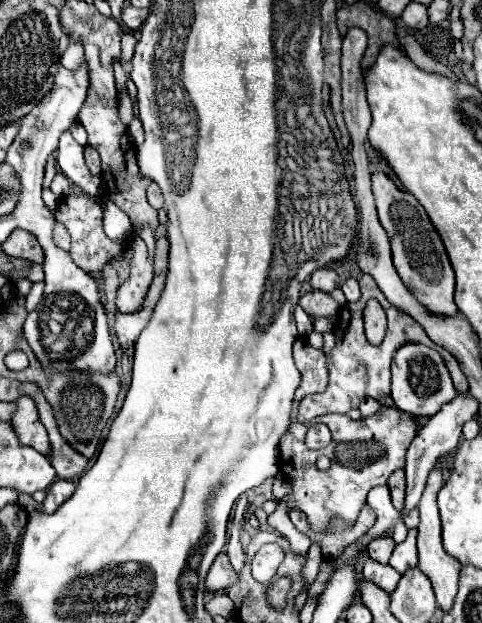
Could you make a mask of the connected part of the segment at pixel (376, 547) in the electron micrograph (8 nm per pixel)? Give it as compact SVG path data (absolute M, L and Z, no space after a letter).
M376 538L376 540L372 540L372 542L368 544L366 552L368 552L368 556L370 556L372 560L376 560L376 562L380 562L380 564L388 564L394 546L396 546L396 544L394 544L392 538Z

